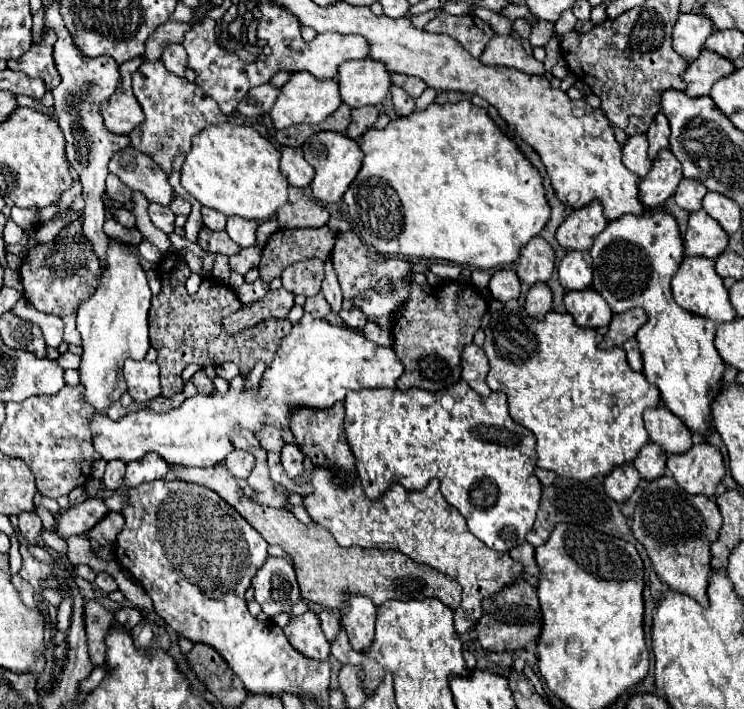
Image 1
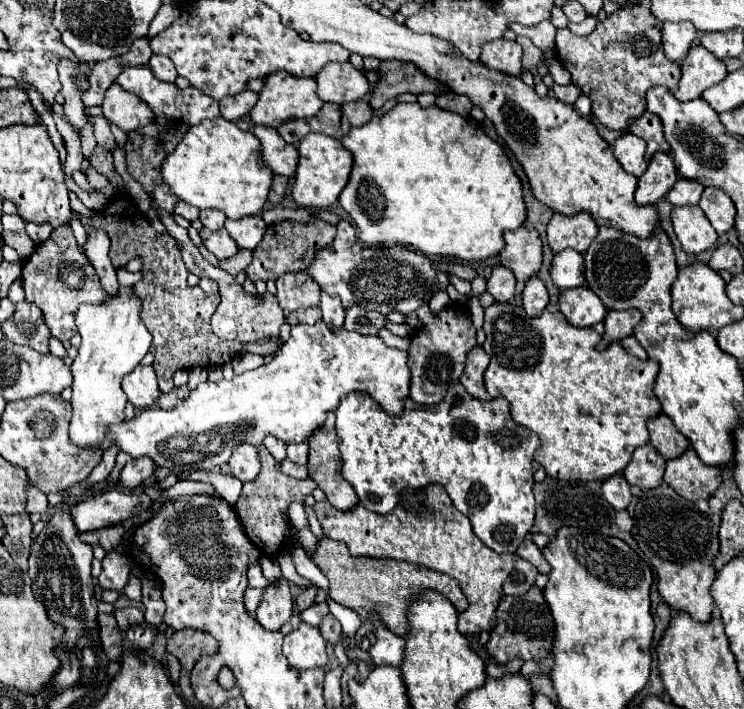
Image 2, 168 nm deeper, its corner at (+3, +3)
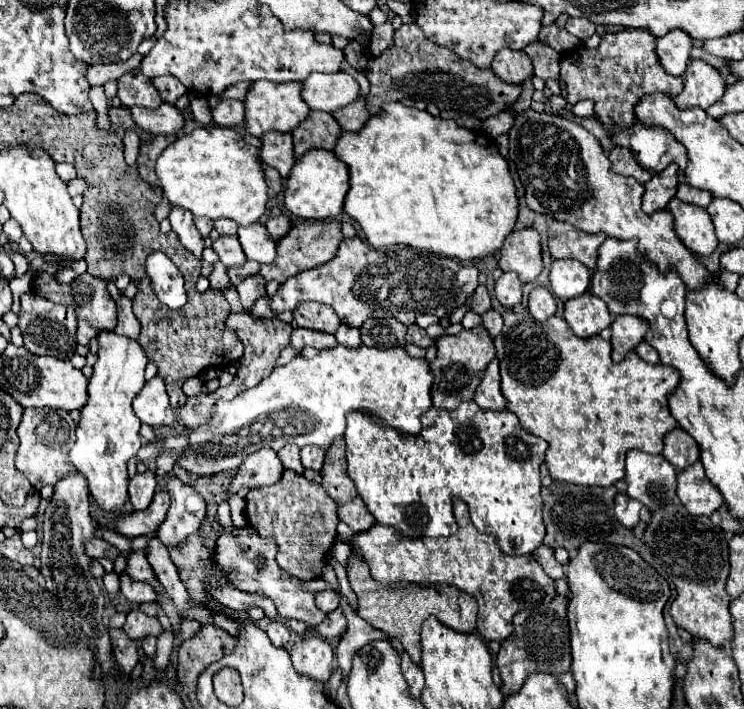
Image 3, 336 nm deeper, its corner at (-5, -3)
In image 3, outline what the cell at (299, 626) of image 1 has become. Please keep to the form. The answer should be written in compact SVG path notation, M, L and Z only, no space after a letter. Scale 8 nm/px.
M312 635L296 641L290 647L290 657L298 673L322 683L330 679L334 651L324 637Z

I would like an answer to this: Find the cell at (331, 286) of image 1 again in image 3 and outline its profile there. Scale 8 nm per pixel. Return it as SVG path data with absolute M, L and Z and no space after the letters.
M340 325L338 333L336 333L336 339L340 345L348 347L348 349L354 349L354 347L360 347L362 341L360 341L360 331L358 329L350 329L350 327L344 327Z

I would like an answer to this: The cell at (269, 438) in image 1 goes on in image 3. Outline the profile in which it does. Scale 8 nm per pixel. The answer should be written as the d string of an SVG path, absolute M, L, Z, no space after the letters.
M286 445L278 451L278 457L282 459L284 467L296 473L304 473L304 465L300 463L300 449L296 445Z

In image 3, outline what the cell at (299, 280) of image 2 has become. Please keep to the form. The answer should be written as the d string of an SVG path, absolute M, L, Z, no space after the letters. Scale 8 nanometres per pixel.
M304 303L304 307L298 307L294 311L294 321L298 323L298 327L332 335L340 327L338 315L330 307L320 307L320 303Z

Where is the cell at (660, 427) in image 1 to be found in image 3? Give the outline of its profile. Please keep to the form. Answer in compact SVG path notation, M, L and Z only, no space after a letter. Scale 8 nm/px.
M676 427L674 431L670 431L666 437L664 437L664 451L662 455L678 469L686 469L690 465L694 465L700 457L700 451L698 451L698 445L696 441L686 433L682 431L680 427Z

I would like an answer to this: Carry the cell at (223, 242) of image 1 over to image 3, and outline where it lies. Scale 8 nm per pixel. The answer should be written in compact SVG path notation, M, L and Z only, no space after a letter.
M236 235L234 237L218 237L212 247L220 255L220 261L226 267L234 267L234 265L244 265L246 263L246 255L244 255Z

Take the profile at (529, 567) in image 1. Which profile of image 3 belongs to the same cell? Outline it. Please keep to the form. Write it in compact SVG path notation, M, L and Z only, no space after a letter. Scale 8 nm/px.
M540 545L532 557L542 565L542 569L552 577L552 579L562 579L564 577L564 567L556 561L554 557L554 549L548 545Z

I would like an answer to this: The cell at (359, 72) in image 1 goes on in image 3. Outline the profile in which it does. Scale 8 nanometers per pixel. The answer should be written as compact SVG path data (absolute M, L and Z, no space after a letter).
M312 73L302 81L302 99L310 109L318 111L338 111L358 99L358 83L354 77L338 73Z

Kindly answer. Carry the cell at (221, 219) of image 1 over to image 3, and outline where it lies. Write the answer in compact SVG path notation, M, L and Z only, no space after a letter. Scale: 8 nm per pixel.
M216 219L216 221L214 221L214 229L216 229L220 235L236 235L238 223L232 221L232 219Z

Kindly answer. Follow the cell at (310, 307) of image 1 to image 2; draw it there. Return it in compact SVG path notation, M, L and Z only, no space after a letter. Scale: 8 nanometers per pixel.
M304 307L304 309L296 309L296 311L292 311L288 317L286 317L286 321L290 323L290 325L296 325L296 323L316 323L318 319L322 317L322 313L320 313L320 309L318 307Z

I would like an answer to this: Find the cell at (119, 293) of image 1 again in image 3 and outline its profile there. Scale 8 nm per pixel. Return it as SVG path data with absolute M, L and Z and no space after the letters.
M100 331L98 343L100 343L100 351L98 351L98 361L94 365L94 375L88 385L88 403L80 411L82 421L76 427L76 443L70 449L68 457L72 465L78 469L78 473L86 477L88 491L92 499L96 501L96 505L102 507L104 511L118 511L128 501L128 479L130 479L128 477L128 459L134 457L138 449L142 447L140 419L132 411L132 399L136 397L136 391L144 387L144 367L148 359L138 341L124 339L116 335L114 331Z

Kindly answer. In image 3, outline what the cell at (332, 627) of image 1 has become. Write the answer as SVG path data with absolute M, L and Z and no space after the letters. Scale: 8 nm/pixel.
M218 525L218 539L216 539L216 565L218 569L226 575L228 583L244 593L256 593L272 599L278 609L280 619L300 619L306 621L308 625L316 627L318 623L324 621L326 613L322 613L316 603L314 603L314 593L306 591L302 587L302 581L290 575L288 571L280 569L276 563L276 553L278 545L272 537L262 537L256 527L244 525L244 527L232 527L226 529Z

